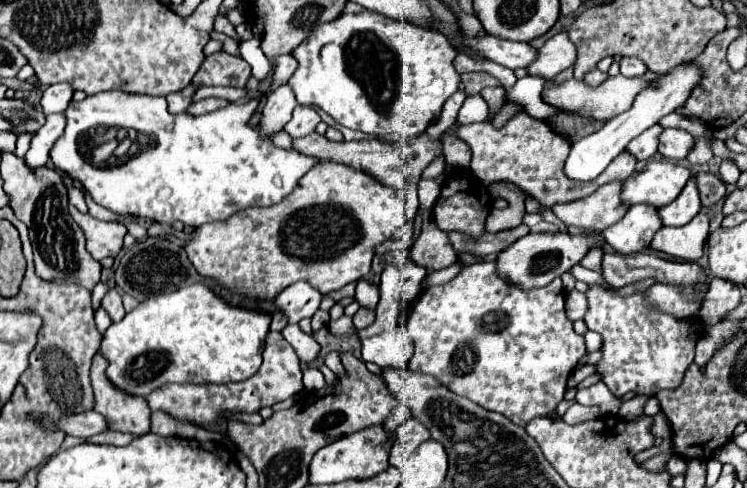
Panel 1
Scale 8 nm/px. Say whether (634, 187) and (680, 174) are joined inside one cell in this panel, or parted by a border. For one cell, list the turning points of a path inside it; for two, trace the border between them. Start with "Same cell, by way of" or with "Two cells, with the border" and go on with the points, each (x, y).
Same cell, by way of (657, 184)

